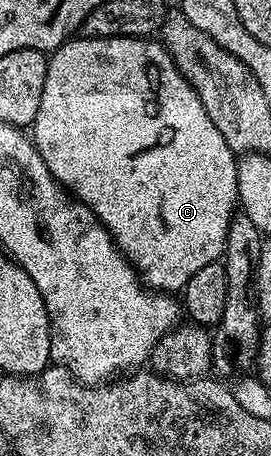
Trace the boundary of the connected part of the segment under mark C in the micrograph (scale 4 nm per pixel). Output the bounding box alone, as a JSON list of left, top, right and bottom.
[32,36,238,294]

